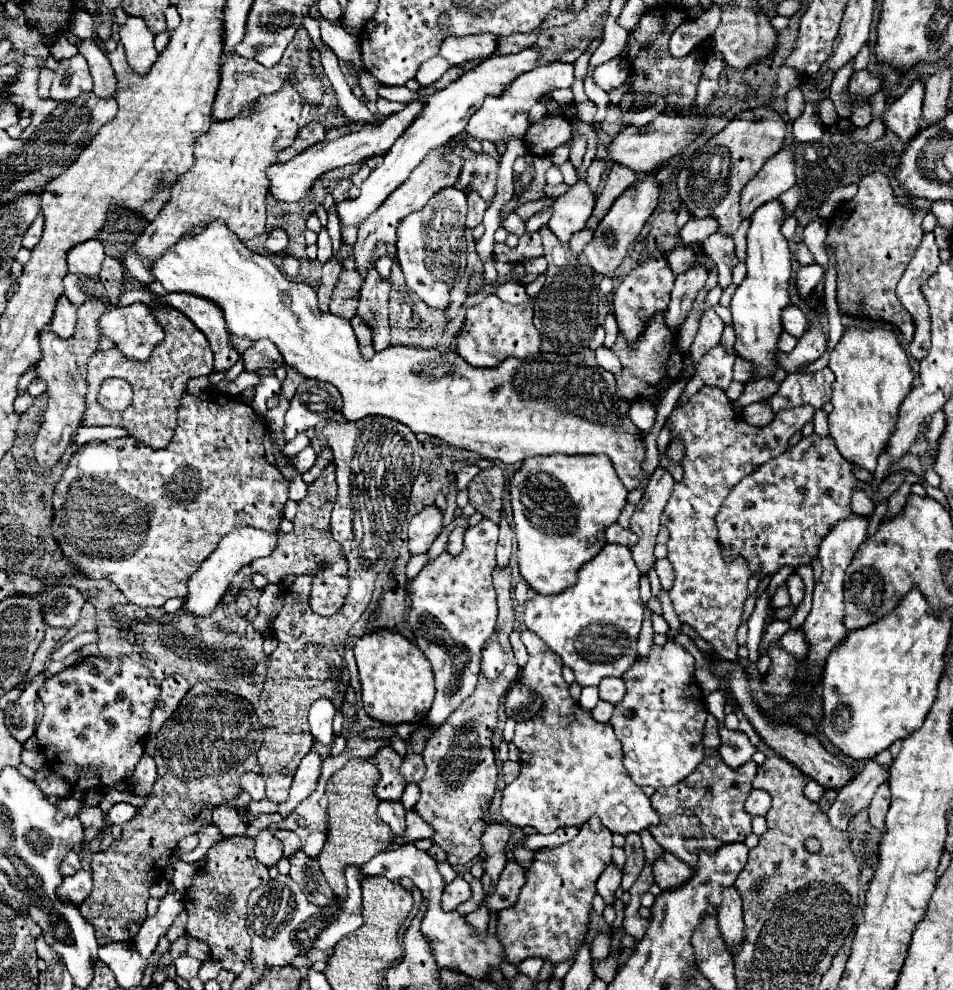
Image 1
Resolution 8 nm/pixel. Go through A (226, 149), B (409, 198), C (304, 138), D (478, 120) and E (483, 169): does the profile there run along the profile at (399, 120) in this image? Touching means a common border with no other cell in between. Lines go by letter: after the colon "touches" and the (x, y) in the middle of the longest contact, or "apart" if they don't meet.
A: touches (268, 177)
B: apart
C: touches (303, 150)
D: apart
E: apart

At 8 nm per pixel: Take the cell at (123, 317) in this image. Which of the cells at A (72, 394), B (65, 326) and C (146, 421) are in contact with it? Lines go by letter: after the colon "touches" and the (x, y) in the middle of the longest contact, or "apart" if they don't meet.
A: touches (97, 322)
B: apart
C: touches (153, 348)

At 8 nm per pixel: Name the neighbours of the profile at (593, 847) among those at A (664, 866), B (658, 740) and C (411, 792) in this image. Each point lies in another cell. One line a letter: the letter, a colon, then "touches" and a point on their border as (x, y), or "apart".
A: apart
B: apart
C: apart

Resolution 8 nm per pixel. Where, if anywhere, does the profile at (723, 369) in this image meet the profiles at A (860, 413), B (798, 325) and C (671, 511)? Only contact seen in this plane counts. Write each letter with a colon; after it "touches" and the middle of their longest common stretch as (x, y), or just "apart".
A: apart
B: apart
C: touches (709, 385)

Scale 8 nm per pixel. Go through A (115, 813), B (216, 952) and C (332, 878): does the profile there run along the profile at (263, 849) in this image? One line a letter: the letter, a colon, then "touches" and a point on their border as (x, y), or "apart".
A: apart
B: touches (255, 855)
C: apart

